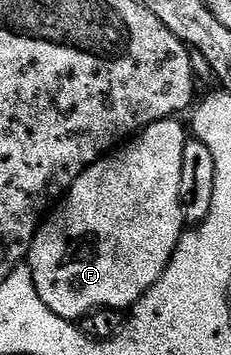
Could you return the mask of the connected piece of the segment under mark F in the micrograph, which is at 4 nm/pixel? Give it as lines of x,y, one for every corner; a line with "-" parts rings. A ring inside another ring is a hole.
172,119
144,125
118,151
112,152
110,155
102,157
97,163
90,165
75,180
71,190
50,210
46,220
40,224
38,231
35,232
31,249
27,253
26,264
31,267
31,282
37,287
37,295
41,295
41,303
45,303
45,307
49,307
49,311
53,311
53,315
66,321
78,322
87,314
92,313
94,309
127,311
139,302
141,295
145,295
145,291
149,291
149,287
153,287
153,283
157,283
157,279
161,279
165,267
171,262
171,256
177,243
183,238
185,232
183,208
181,207
181,155
185,151
189,133
184,122
182,125
179,121
182,120

